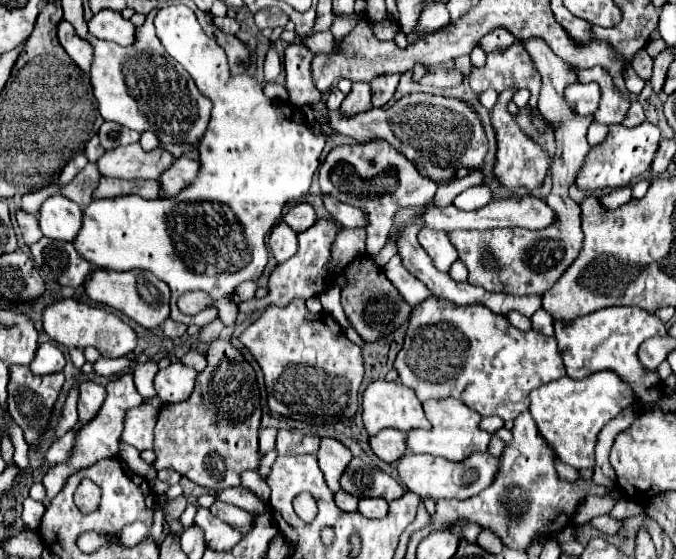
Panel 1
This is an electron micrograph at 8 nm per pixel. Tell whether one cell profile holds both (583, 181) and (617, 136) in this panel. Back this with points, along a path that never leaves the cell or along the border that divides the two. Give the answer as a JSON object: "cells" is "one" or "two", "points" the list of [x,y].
{"cells":"one","points":[[599,157]]}

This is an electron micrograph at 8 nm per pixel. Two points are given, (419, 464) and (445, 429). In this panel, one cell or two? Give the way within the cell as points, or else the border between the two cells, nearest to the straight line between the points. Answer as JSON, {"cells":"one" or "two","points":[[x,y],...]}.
{"cells":"two","points":[[410,453],[428,454],[448,459],[448,461],[460,462],[464,459],[467,459],[470,455],[476,454],[477,452],[486,452],[488,450]]}

